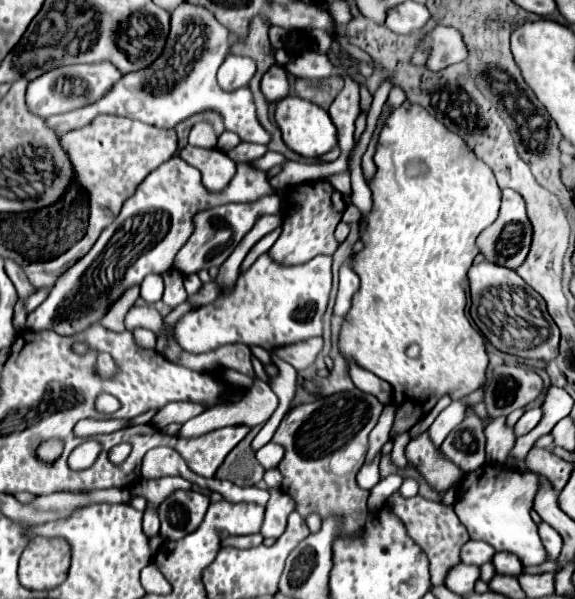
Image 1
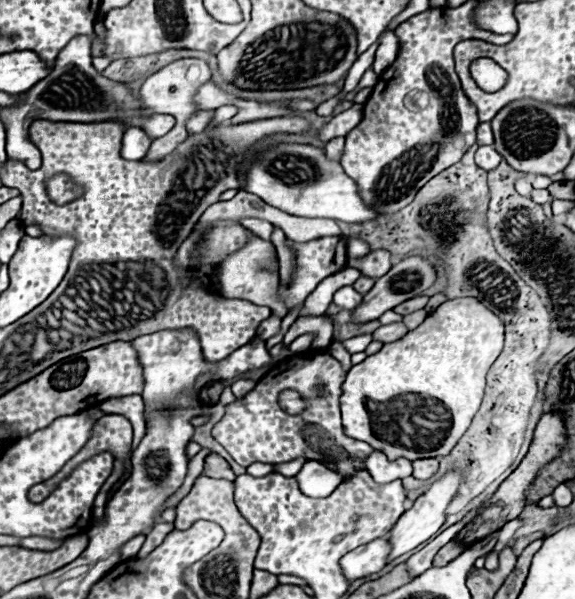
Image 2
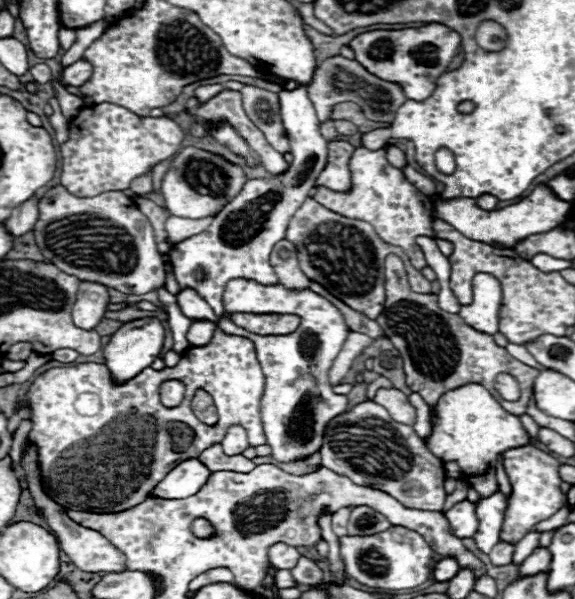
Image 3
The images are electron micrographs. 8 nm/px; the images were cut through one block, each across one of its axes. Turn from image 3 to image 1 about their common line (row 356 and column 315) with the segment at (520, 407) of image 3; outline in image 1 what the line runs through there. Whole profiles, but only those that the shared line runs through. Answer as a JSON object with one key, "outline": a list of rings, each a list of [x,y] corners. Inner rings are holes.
{"outline":[[[354,388],[344,394],[334,394],[310,404],[294,406],[282,418],[278,430],[272,436],[272,442],[284,448],[284,458],[278,464],[278,470],[282,472],[280,490],[296,502],[296,512],[302,518],[308,518],[312,512],[320,514],[322,520],[326,520],[326,516],[342,516],[342,532],[338,532],[338,536],[346,536],[346,532],[354,532],[354,528],[364,526],[368,516],[368,492],[356,484],[356,474],[362,468],[368,452],[368,434],[376,426],[382,410],[384,406],[374,396]]]}

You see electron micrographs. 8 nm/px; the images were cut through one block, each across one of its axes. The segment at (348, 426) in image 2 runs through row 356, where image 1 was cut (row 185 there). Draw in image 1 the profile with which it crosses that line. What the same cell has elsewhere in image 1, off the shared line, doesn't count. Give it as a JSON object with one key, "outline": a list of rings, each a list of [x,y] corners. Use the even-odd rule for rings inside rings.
{"outline":[[[408,100],[390,110],[378,134],[372,160],[376,166],[374,176],[368,180],[372,208],[360,220],[364,250],[350,256],[350,268],[358,274],[360,288],[344,318],[338,348],[348,362],[392,386],[396,412],[390,438],[394,438],[398,432],[408,432],[418,424],[442,396],[448,394],[452,400],[462,400],[486,382],[486,338],[466,318],[464,286],[468,286],[466,274],[478,254],[476,236],[498,218],[500,188],[490,166],[478,160],[456,132],[450,132],[422,106]],[[411,344],[420,346],[416,358],[411,358]]]}

